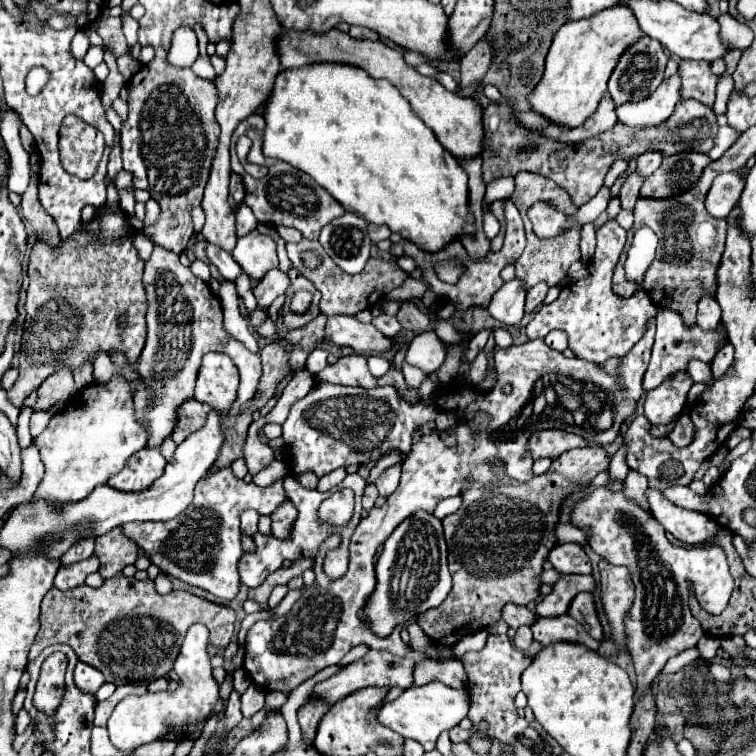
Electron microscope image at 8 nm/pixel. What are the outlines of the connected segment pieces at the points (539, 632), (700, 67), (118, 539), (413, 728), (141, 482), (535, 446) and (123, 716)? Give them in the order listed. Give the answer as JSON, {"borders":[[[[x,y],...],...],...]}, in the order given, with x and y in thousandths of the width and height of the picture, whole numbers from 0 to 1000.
{"borders":[[[[710,813],[710,821],[702,827],[702,835],[705,835],[705,845],[713,848],[716,853],[726,853],[731,848],[761,848],[776,853],[779,858],[792,856],[792,848],[782,845],[774,829],[769,829],[769,824],[761,821],[755,813],[745,813],[745,816]]],[[[898,81],[896,91],[901,102],[901,128],[914,128],[930,139],[943,142],[948,102],[940,97],[935,81]]],[[[157,697],[126,713],[126,737],[134,742],[131,758],[136,766],[149,763],[165,747],[179,745],[181,734],[184,734],[181,718],[168,713]]],[[[573,901],[573,903],[557,906],[557,909],[536,911],[530,917],[530,922],[525,922],[517,930],[509,930],[501,938],[499,951],[509,962],[525,967],[528,972],[554,980],[562,993],[573,993],[578,975],[586,967],[607,959],[607,954],[612,948],[618,948],[618,940],[620,940],[620,917],[618,914],[607,914],[607,911],[591,909],[591,906],[581,903],[581,901]]],[[[192,591],[181,599],[176,599],[176,604],[171,604],[165,618],[157,626],[152,626],[149,631],[144,631],[142,639],[157,649],[194,647],[216,626],[218,612],[221,610],[210,594]]],[[[716,567],[708,570],[705,578],[700,578],[700,599],[705,607],[716,607],[716,604],[726,604],[726,607],[737,607],[742,599],[761,594],[761,591],[774,591],[774,581],[761,575],[761,573],[750,573],[742,567]]],[[[255,827],[239,861],[231,872],[231,890],[237,896],[237,909],[231,914],[210,914],[210,917],[192,917],[192,919],[171,919],[165,922],[144,948],[144,978],[157,993],[173,993],[189,983],[202,983],[221,970],[250,970],[258,964],[263,954],[269,954],[279,938],[290,927],[290,903],[282,896],[279,869],[274,864],[276,835],[271,827]]]]}

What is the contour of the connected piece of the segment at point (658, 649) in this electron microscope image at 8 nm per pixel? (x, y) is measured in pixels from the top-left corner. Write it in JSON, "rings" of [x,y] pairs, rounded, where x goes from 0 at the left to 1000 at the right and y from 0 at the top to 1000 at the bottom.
{"rings":[[[798,644],[782,649],[766,665],[761,665],[761,671],[755,676],[755,692],[776,705],[776,718],[792,737],[800,737],[811,747],[827,747],[840,771],[840,795],[829,813],[832,819],[827,821],[827,827],[829,827],[827,837],[832,843],[829,858],[837,869],[840,890],[843,890],[843,911],[840,911],[840,927],[843,927],[843,922],[848,922],[848,917],[853,917],[853,911],[861,906],[861,901],[869,896],[869,890],[880,882],[885,869],[901,864],[903,858],[919,856],[922,848],[930,843],[930,832],[927,832],[925,821],[914,813],[911,800],[909,800],[909,790],[911,790],[909,771],[917,771],[922,795],[933,808],[951,813],[962,803],[962,795],[970,782],[970,766],[964,761],[959,731],[946,721],[935,724],[935,726],[933,724],[922,724],[922,726],[890,724],[885,718],[885,713],[880,710],[880,700],[874,700],[874,692],[856,673],[848,673],[843,665],[835,665],[829,657],[824,657],[821,649],[811,652]]]}

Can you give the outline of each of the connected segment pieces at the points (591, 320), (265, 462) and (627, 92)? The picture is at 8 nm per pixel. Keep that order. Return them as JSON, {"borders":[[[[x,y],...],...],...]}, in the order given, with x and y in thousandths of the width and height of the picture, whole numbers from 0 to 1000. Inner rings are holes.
{"borders":[[[[811,290],[790,303],[790,332],[784,343],[776,345],[779,366],[747,377],[731,401],[710,409],[705,422],[697,427],[700,448],[721,446],[729,435],[745,435],[753,443],[753,459],[774,478],[798,483],[806,472],[829,470],[840,451],[845,451],[853,440],[856,425],[866,417],[866,403],[853,382],[843,382],[843,388],[837,388],[832,396],[811,388],[811,356],[827,327],[827,313],[827,303],[819,295],[811,295]]],[[[335,557],[329,565],[329,578],[324,586],[324,610],[327,610],[327,620],[332,628],[343,626],[345,620],[356,618],[358,610],[364,607],[364,599],[358,591],[353,591],[353,586],[343,583],[343,573],[348,567],[348,562],[353,562],[351,557]]],[[[848,49],[837,60],[832,60],[832,65],[827,65],[827,70],[819,75],[806,102],[806,123],[813,139],[821,139],[827,134],[845,134],[845,131],[853,131],[858,123],[864,123],[877,104],[880,83],[882,83],[882,75],[877,70],[877,60],[869,52],[861,54],[858,49]]]]}

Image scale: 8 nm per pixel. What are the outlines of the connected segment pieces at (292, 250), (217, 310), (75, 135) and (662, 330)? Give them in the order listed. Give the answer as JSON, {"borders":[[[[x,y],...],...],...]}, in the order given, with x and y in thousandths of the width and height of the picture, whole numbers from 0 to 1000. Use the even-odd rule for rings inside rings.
{"borders":[[[[398,316],[396,321],[380,321],[380,335],[382,335],[382,343],[388,348],[388,353],[401,364],[406,366],[422,385],[425,385],[425,414],[433,414],[433,417],[443,417],[443,414],[459,414],[459,417],[472,417],[475,411],[491,406],[493,401],[501,401],[507,396],[507,390],[512,390],[517,382],[525,382],[533,377],[538,361],[530,358],[528,353],[507,345],[507,343],[488,343],[485,351],[483,351],[483,358],[472,361],[472,364],[462,364],[456,358],[451,358],[440,345],[438,340],[425,329],[425,321],[422,319],[409,319],[409,316]],[[403,332],[414,332],[417,337],[422,337],[425,348],[422,353],[417,356],[406,356],[403,353],[403,345],[401,345],[401,335]]],[[[202,327],[200,340],[192,345],[189,377],[194,382],[194,454],[184,472],[184,496],[189,507],[181,507],[179,517],[179,544],[181,557],[197,565],[197,589],[213,589],[218,578],[226,575],[234,554],[237,536],[255,525],[258,499],[263,491],[266,472],[276,464],[300,467],[316,488],[319,512],[313,530],[303,541],[303,552],[319,546],[319,538],[335,528],[340,517],[340,504],[345,501],[345,472],[335,470],[324,456],[311,451],[295,438],[292,398],[279,388],[276,377],[261,369],[250,353],[237,348],[234,335]]],[[[89,152],[81,163],[78,181],[83,221],[104,235],[120,235],[138,200],[139,187],[134,173],[99,152]]],[[[869,409],[869,440],[866,440],[866,454],[864,454],[864,467],[861,467],[861,480],[853,491],[851,499],[851,515],[866,515],[872,512],[880,501],[896,496],[898,491],[909,491],[909,483],[914,475],[925,475],[933,480],[940,480],[943,470],[962,454],[962,440],[954,430],[948,435],[927,435],[925,430],[906,433],[903,419],[898,414],[890,414],[888,409]]]]}

